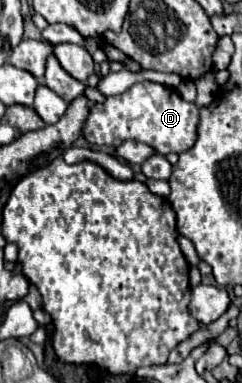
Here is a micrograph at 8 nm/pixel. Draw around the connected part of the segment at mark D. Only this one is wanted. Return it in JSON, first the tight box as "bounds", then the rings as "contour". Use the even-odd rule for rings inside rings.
{"bounds":[83,82,199,154],"contour":[[[139,82],[127,92],[109,96],[105,104],[95,104],[87,122],[83,136],[99,146],[119,146],[125,140],[137,140],[153,146],[157,154],[181,154],[195,144],[195,130],[199,122],[199,108],[191,102],[185,102],[175,88]]]}

